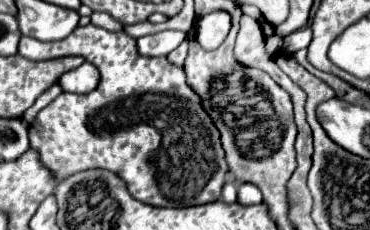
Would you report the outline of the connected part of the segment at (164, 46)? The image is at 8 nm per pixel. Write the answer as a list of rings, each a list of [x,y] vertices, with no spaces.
[[[160,32],[154,36],[144,36],[138,42],[138,50],[140,54],[146,56],[168,56],[180,42],[184,40],[182,32]]]

